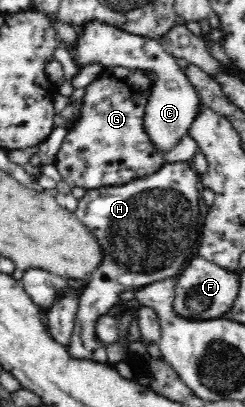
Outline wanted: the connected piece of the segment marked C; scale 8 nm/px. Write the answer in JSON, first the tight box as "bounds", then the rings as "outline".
{"bounds":[71,22,203,154],"outline":[[[88,22],[88,25],[79,31],[78,47],[72,51],[71,55],[76,60],[75,63],[80,66],[79,69],[98,63],[105,68],[122,67],[155,73],[154,91],[144,107],[142,123],[150,138],[150,144],[156,148],[156,151],[162,154],[169,152],[187,133],[192,119],[196,117],[200,106],[203,105],[183,69],[176,64],[173,55],[160,41],[136,37],[102,22]]]}

